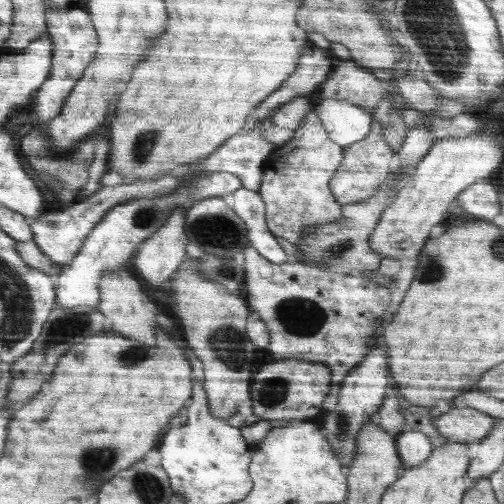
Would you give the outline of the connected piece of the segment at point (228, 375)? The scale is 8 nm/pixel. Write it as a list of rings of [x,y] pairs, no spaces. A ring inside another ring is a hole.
[[[190,257],[170,281],[172,292],[176,298],[173,307],[175,320],[182,330],[183,337],[198,358],[206,364],[205,387],[210,407],[216,417],[229,420],[236,408],[248,398],[248,384],[254,362],[254,343],[244,334],[246,320],[251,317],[246,306],[246,299],[234,296],[224,284],[214,282],[202,274],[200,258]],[[234,382],[240,382],[242,388],[234,388]]]

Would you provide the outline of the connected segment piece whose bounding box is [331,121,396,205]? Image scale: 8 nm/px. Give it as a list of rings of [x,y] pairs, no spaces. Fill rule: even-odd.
[[[373,121],[370,132],[360,141],[346,147],[346,162],[342,162],[342,170],[332,178],[333,194],[338,194],[338,202],[342,205],[366,202],[377,193],[380,186],[393,171],[396,152],[384,140],[382,126]]]

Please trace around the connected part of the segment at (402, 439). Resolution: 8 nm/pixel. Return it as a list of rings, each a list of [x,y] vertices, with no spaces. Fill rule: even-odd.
[[[404,431],[395,438],[404,468],[422,464],[434,450],[431,441],[422,432]]]

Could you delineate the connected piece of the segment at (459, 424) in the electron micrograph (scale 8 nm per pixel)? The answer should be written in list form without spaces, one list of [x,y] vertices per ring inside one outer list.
[[[470,407],[452,408],[432,418],[432,425],[448,442],[470,444],[485,440],[498,424],[498,419]]]

